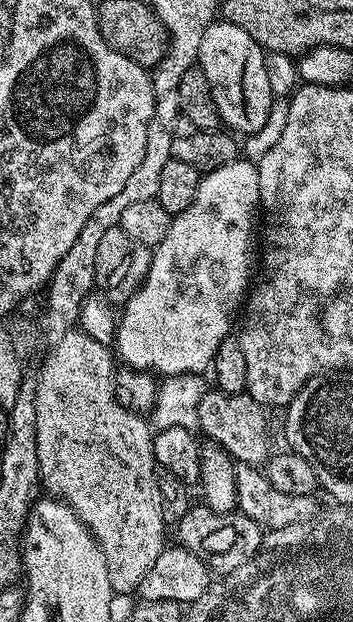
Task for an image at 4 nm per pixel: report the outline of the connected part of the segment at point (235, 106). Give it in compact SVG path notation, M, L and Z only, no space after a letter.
M216 21L201 37L198 67L209 77L213 101L224 128L246 137L257 133L271 112L273 96L269 89L269 73L265 73L267 56L261 45L241 25Z

